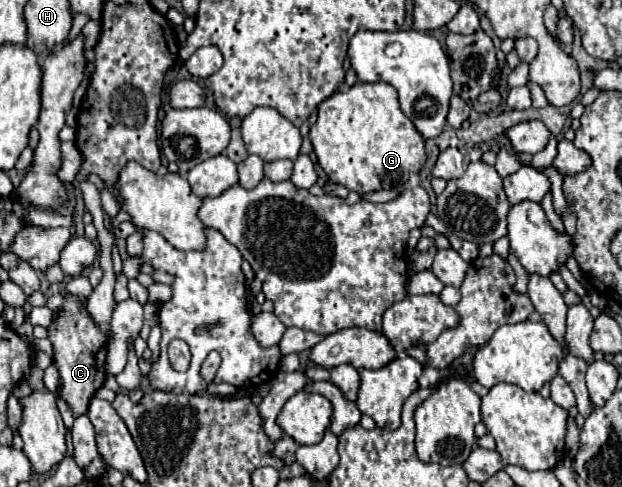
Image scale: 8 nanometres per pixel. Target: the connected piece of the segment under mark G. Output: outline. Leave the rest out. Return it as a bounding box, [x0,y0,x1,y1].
[309,83,425,193]

